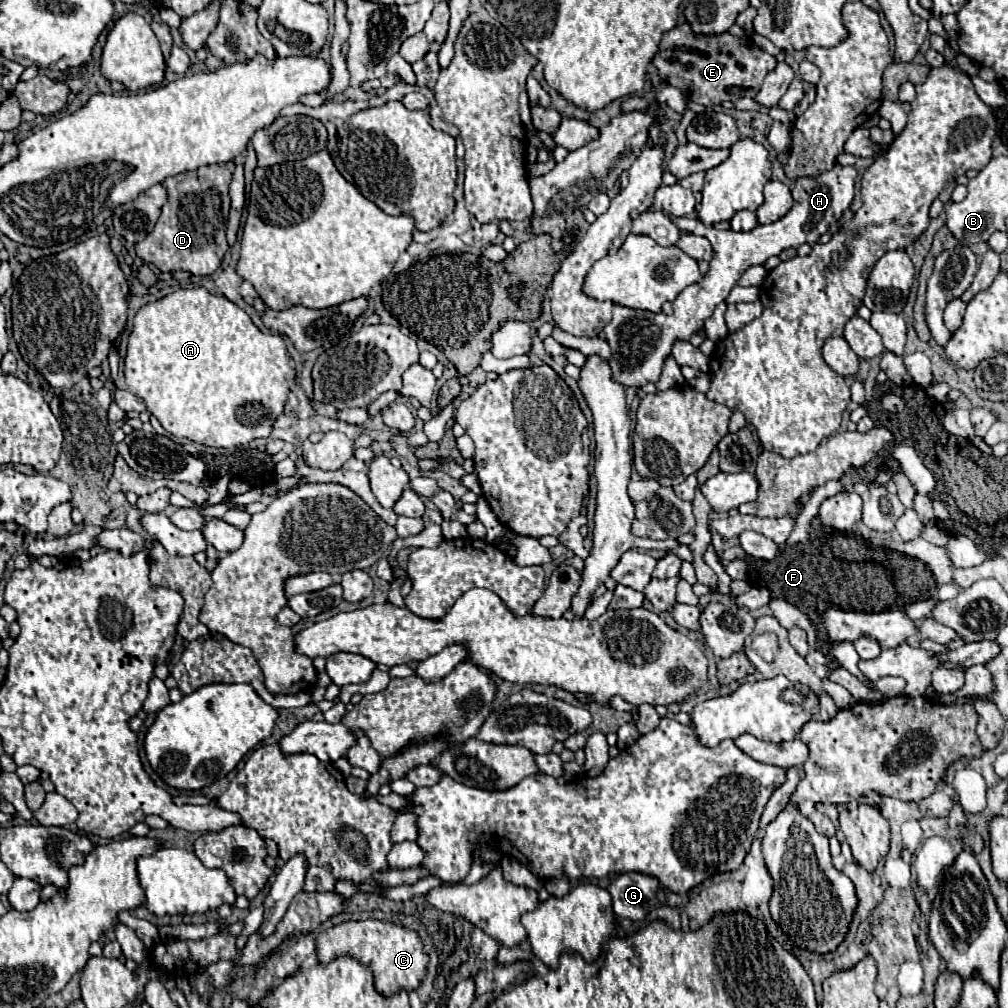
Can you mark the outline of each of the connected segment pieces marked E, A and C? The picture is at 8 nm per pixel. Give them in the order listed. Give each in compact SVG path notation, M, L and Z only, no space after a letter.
M685 22L663 34L653 64L661 80L679 88L689 100L701 106L717 106L725 100L735 102L743 96L753 98L761 90L765 76L775 68L777 60L755 48L751 38L737 38L729 32L717 36L695 36L691 26Z
M181 288L157 302L143 306L135 314L135 328L129 334L129 348L127 348L127 356L125 356L125 382L127 382L127 390L145 400L147 410L161 422L161 426L169 434L173 434L177 438L189 438L189 440L205 444L205 446L235 448L235 446L251 442L255 438L267 438L271 434L273 422L283 414L283 406L287 402L291 386L295 384L295 370L289 366L289 356L287 356L287 346L285 346L283 336L271 334L271 332L261 332L251 322L251 318L245 314L245 310L241 310L237 304L233 304L225 296L211 294L205 288L193 288L193 290Z
M363 920L363 922L343 922L317 936L317 956L319 962L329 962L337 956L353 956L361 964L367 964L375 974L375 988L383 996L391 996L397 990L405 988L407 992L417 990L427 976L429 956L423 950L421 936L405 928L399 922L383 920Z

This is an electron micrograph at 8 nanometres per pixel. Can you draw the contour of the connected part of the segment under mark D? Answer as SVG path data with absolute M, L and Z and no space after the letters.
M235 164L203 166L195 172L183 172L163 182L167 190L167 204L155 224L155 228L143 238L135 252L145 264L155 264L161 272L187 270L195 276L213 274L221 262L229 244L225 240L225 222L229 216L229 182Z

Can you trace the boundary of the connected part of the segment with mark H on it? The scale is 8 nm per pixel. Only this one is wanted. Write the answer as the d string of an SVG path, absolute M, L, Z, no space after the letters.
M837 164L833 170L809 180L797 180L791 194L795 196L793 208L773 224L759 224L751 232L715 230L699 220L691 218L671 218L681 233L699 234L709 238L713 246L713 258L709 272L693 286L687 286L675 300L675 314L653 314L647 310L633 310L625 306L613 308L613 320L605 326L605 336L611 346L613 358L609 360L613 378L623 386L643 386L645 382L657 382L665 358L671 354L671 346L677 340L689 340L691 334L703 330L705 318L713 314L713 308L723 302L731 288L737 284L741 274L751 266L763 266L767 258L779 256L781 250L799 248L801 244L817 244L817 240L849 210L855 196L855 166Z

